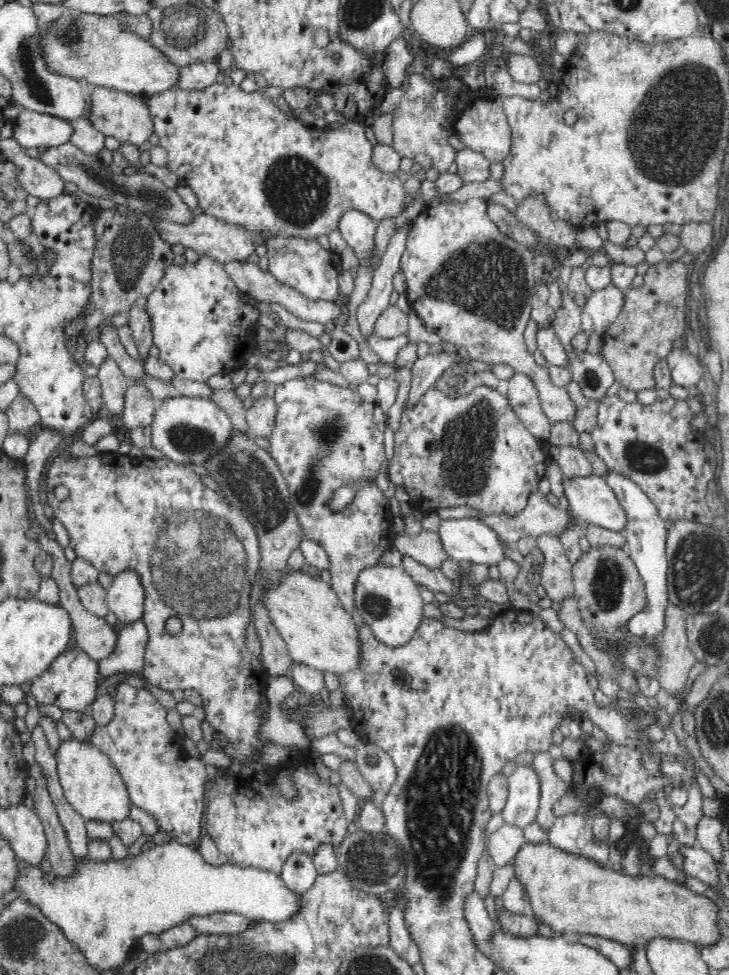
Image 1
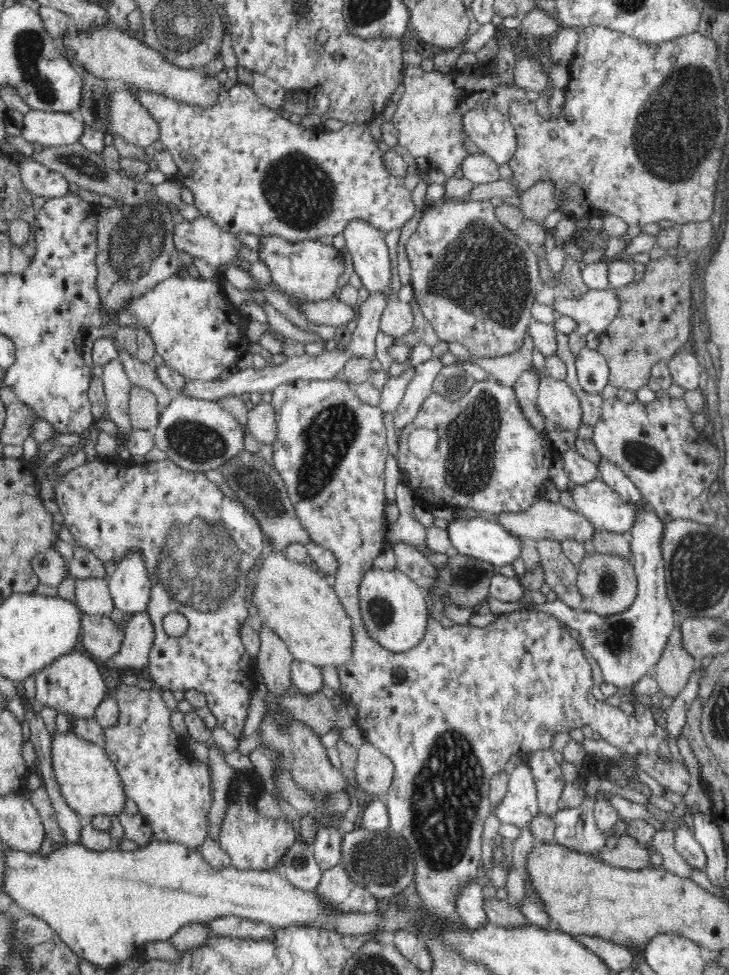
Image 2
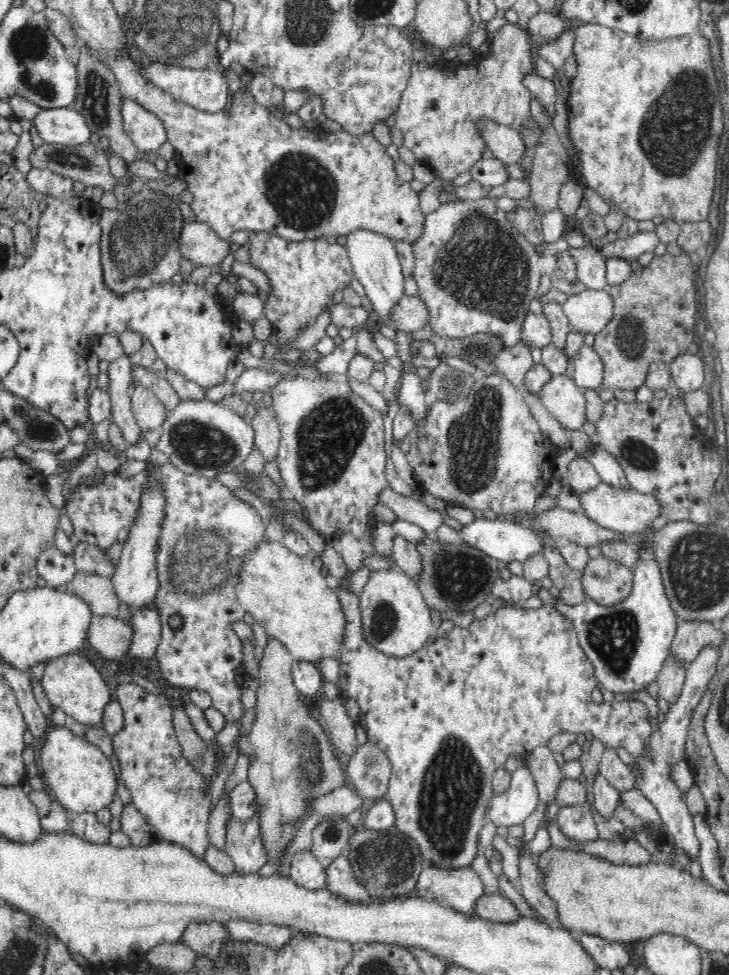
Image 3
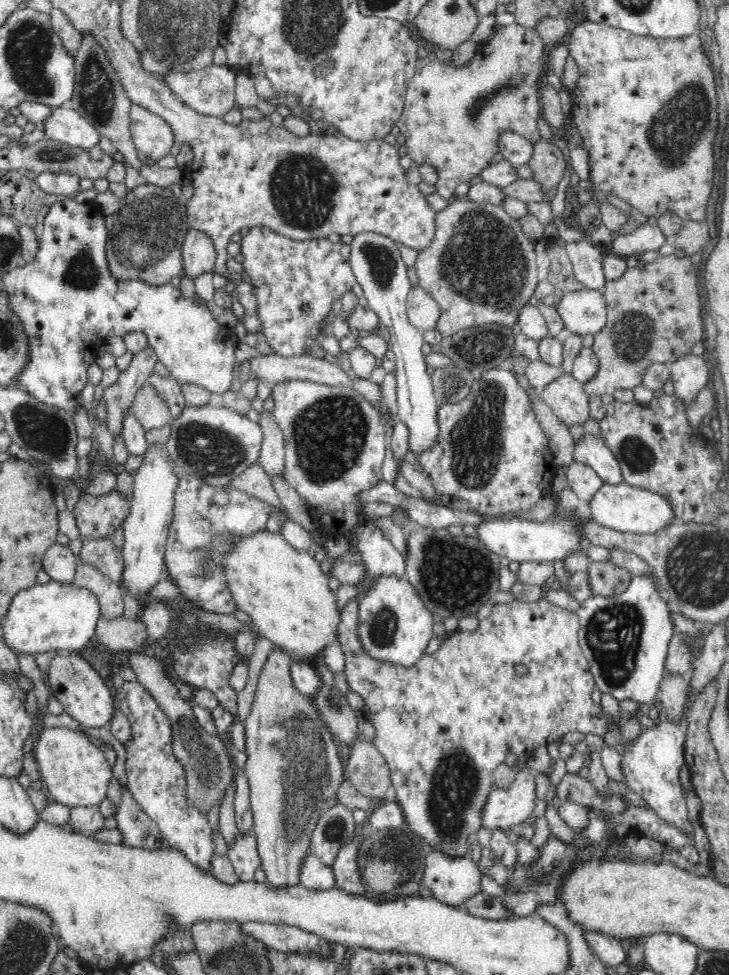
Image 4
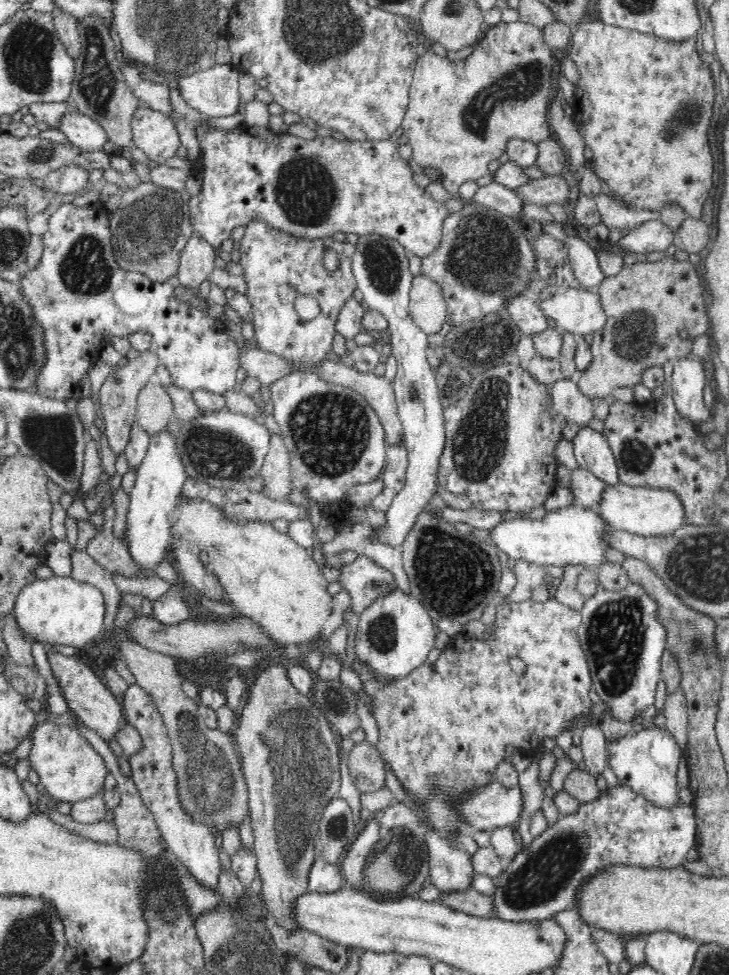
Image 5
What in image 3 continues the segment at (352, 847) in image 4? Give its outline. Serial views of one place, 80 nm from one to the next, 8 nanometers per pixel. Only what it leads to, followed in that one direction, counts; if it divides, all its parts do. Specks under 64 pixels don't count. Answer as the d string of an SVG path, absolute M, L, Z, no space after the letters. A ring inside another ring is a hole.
M348 854L336 858L326 868L326 889L332 894L353 903L368 904L372 901L369 892L358 882L352 872Z

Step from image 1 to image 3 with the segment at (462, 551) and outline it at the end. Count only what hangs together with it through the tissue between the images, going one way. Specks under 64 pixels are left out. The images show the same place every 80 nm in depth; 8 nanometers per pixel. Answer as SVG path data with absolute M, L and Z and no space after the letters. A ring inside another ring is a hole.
M485 517L481 519L475 519L474 522L463 525L461 532L458 532L460 535L460 540L468 545L486 553L488 557L492 559L504 560L504 562L518 562L523 563L524 560L528 560L528 557L534 556L534 554L541 554L546 546L546 542L552 538L546 538L544 533L536 529L532 529L530 525L516 523L516 521L510 521L504 517L497 518L495 520L489 520Z

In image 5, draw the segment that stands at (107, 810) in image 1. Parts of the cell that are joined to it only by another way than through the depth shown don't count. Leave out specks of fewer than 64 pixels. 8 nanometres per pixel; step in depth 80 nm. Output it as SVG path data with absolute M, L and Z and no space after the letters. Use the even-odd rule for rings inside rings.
M46 721L31 730L32 746L27 756L31 770L38 773L39 782L57 802L75 802L104 792L104 778L108 774L103 758L80 734L78 729Z

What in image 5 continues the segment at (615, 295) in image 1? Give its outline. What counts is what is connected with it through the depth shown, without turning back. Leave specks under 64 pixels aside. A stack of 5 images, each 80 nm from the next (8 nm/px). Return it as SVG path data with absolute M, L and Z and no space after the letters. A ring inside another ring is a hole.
M564 288L564 292L553 297L543 297L539 307L547 318L555 322L555 326L562 326L566 333L572 333L577 337L599 331L607 321L607 314L601 305L599 293L591 293L585 288Z

